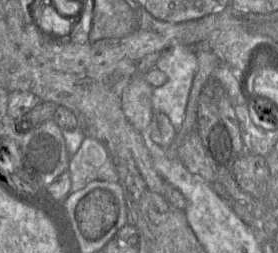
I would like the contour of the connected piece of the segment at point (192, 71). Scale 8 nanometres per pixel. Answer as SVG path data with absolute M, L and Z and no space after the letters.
M176 44L160 55L155 68L166 74L167 81L164 85L153 88L154 112L167 115L178 132L185 118L190 91L198 70L197 56L193 48Z

